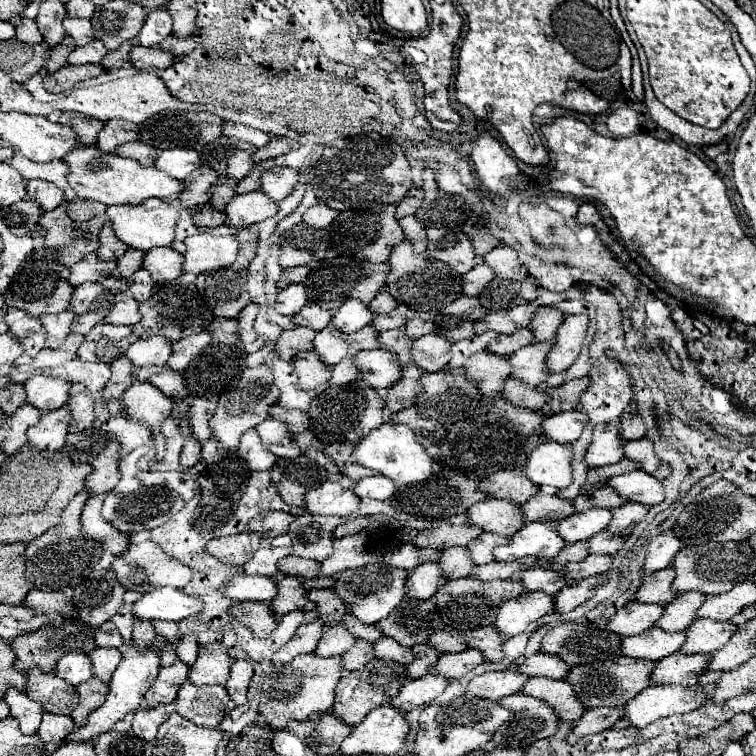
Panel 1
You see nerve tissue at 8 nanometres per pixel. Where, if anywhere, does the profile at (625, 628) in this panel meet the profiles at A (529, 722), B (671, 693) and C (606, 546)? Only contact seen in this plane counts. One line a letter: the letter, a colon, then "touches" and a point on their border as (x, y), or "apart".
A: apart
B: apart
C: apart

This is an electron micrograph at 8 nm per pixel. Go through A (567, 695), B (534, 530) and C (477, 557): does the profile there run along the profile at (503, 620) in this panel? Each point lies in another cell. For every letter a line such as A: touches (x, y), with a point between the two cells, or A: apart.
A: apart
B: apart
C: apart

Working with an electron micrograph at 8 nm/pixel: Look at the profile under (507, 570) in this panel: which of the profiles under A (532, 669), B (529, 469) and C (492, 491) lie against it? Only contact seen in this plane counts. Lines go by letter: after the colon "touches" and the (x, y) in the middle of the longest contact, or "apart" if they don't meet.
A: apart
B: apart
C: apart

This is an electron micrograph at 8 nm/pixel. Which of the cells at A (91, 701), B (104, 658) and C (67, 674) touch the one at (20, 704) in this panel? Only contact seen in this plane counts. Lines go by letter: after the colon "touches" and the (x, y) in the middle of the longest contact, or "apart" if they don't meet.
A: apart
B: apart
C: apart

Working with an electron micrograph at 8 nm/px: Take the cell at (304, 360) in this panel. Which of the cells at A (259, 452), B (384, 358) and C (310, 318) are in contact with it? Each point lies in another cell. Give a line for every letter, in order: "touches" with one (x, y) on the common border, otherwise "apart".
A: apart
B: apart
C: apart

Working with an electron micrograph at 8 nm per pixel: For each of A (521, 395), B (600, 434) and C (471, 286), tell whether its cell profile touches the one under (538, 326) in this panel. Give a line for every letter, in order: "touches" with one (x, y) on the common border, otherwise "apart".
A: apart
B: apart
C: apart

